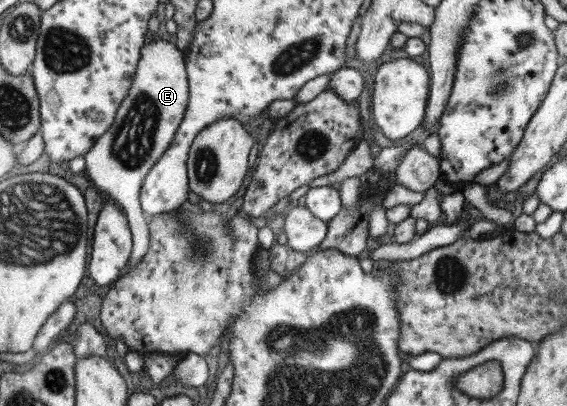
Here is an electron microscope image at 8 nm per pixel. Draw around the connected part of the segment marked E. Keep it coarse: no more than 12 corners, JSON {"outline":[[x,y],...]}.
{"outline":[[142,47],[114,123],[86,153],[133,237],[150,244],[144,179],[184,119],[184,51]]}

